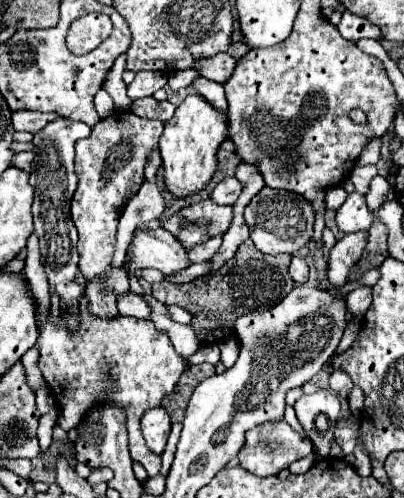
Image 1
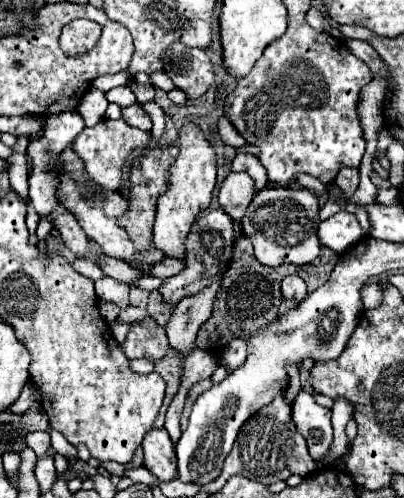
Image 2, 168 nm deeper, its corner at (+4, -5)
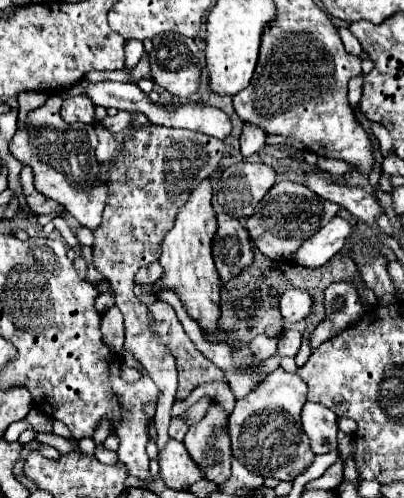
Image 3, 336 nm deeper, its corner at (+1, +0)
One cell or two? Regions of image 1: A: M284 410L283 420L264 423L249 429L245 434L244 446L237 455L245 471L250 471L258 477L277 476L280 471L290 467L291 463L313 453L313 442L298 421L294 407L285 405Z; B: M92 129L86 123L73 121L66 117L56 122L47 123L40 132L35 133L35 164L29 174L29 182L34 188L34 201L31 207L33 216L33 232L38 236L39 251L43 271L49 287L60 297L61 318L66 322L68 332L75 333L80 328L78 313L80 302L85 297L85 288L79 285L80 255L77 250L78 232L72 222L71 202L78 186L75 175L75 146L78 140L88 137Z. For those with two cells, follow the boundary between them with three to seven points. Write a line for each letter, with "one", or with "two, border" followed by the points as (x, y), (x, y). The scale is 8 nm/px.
A: two, border (283, 419), (302, 436), (307, 438)
B: one

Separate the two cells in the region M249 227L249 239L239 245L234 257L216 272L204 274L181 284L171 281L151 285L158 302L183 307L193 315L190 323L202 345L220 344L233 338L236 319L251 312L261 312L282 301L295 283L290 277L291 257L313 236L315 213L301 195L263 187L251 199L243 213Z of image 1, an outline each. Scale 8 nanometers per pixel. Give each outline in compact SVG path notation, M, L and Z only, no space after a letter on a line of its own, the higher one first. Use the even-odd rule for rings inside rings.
M263 187L246 206L243 217L246 226L249 227L249 238L252 239L254 246L268 255L293 255L303 245L307 245L313 236L313 206L301 195L289 191Z
M249 238L239 245L234 257L216 272L181 284L171 281L154 283L151 285L152 295L158 302L183 307L191 313L193 318L189 326L202 345L220 344L234 337L234 325L241 315L266 311L292 291L295 283L289 273L291 257L293 255L288 253L276 256L262 253Z

